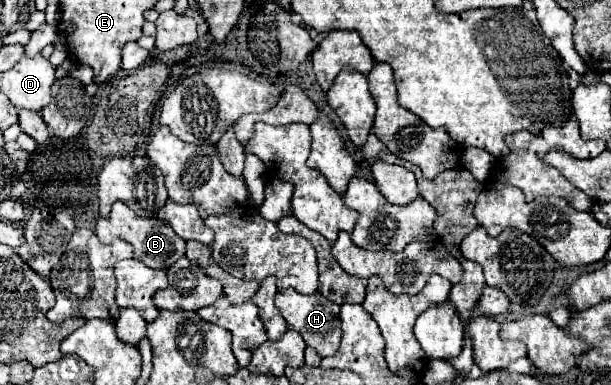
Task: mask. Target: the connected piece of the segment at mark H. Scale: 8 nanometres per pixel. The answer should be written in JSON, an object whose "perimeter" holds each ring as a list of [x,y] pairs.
{"perimeter":[[[287,288],[283,292],[277,292],[275,296],[275,306],[279,308],[281,316],[285,318],[287,326],[295,332],[299,332],[303,336],[303,340],[307,342],[309,348],[313,348],[321,358],[325,356],[333,356],[339,348],[341,342],[341,318],[339,318],[339,304],[327,300],[325,296],[321,296],[319,292],[303,296],[299,292],[295,292],[293,288]]]}

